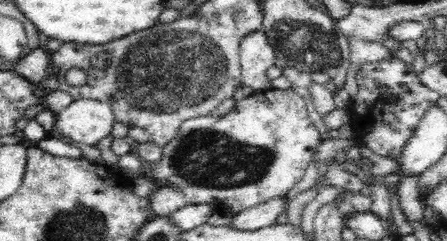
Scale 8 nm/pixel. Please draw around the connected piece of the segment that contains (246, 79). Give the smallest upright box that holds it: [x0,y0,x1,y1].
[239,31,277,91]

